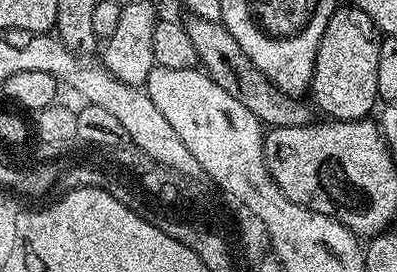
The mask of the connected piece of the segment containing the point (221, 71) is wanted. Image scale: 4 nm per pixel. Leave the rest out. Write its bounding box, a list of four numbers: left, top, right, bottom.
[187,17,311,127]

